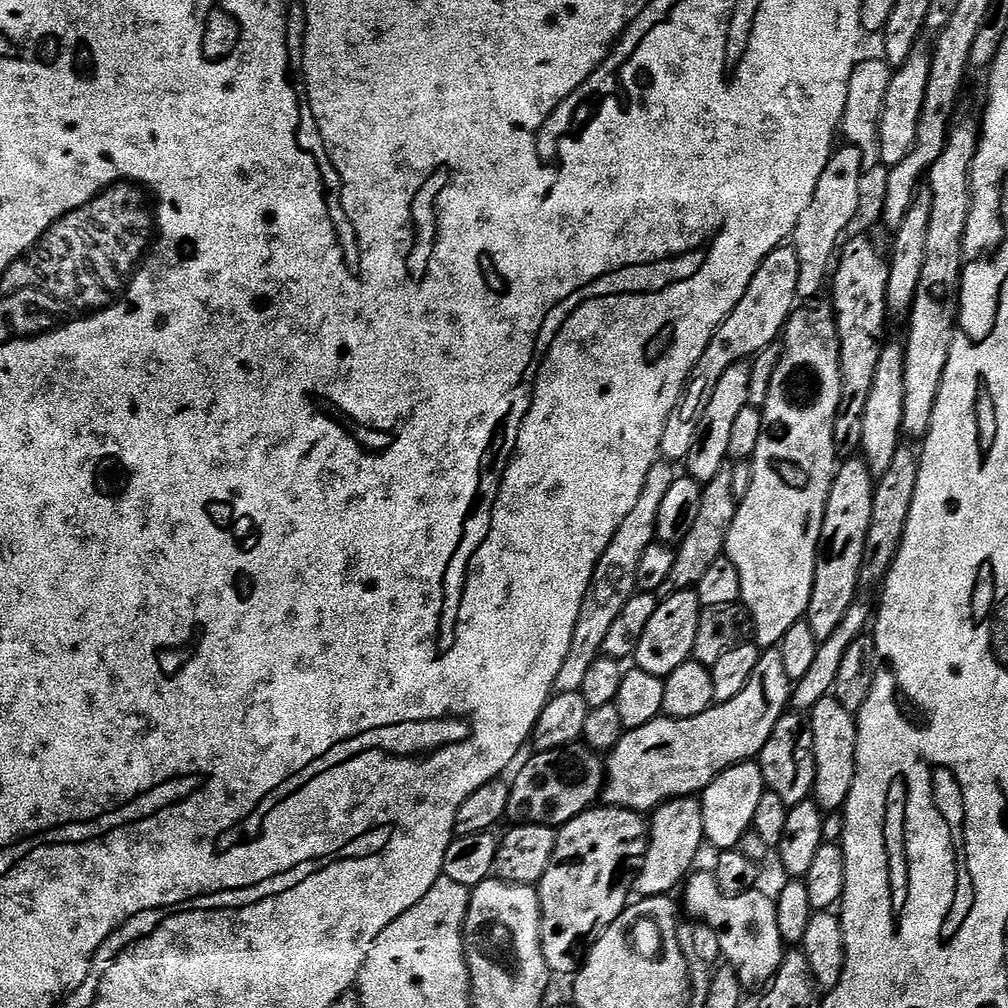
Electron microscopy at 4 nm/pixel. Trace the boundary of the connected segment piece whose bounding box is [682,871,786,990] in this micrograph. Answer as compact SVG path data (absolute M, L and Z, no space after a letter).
M693 871L683 885L682 908L693 916L693 921L713 928L722 942L727 963L740 972L740 987L763 989L776 975L776 965L784 957L785 945L778 942L780 934L776 921L776 901L771 895L753 890L731 896L718 886L715 872Z

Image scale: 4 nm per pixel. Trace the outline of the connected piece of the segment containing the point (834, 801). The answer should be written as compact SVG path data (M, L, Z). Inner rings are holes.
M829 694L814 706L810 713L810 723L814 734L814 758L816 759L816 786L814 799L825 814L839 813L848 801L850 790L854 786L856 773L856 733L857 717L847 712L835 695Z

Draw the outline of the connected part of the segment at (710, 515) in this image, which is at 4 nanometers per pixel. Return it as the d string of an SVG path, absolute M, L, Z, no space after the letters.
M726 462L712 480L703 485L702 506L698 506L698 519L690 534L675 549L674 570L670 570L670 584L676 590L695 589L696 583L714 566L714 562L725 555L724 543L730 526L736 517L738 501L734 498L734 467Z

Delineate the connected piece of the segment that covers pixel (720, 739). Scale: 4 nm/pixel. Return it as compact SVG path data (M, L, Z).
M768 650L761 655L758 666L742 694L730 698L730 702L716 704L694 718L657 718L638 729L625 731L618 746L614 746L606 756L603 803L609 808L628 808L631 812L648 814L659 808L665 800L692 798L702 793L727 768L759 757L774 726L789 707L793 687L793 680L783 669L780 651Z

